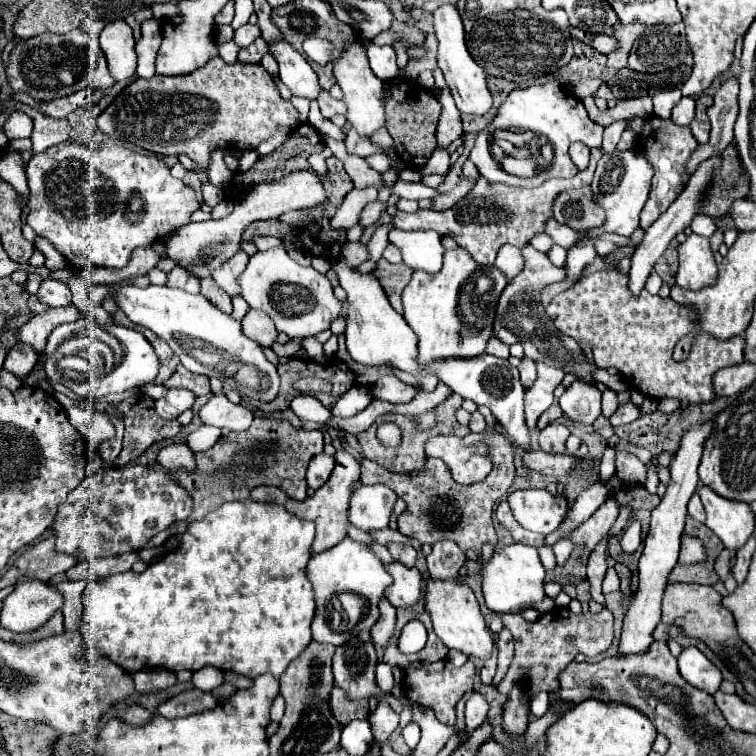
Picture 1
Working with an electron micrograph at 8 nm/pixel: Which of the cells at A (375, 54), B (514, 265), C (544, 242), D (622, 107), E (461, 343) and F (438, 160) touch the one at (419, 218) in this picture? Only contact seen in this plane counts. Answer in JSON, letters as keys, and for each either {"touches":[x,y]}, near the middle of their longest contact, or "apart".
{"A":"apart","B":{"touches":[501,246]},"C":{"touches":[533,234]},"D":{"touches":[617,120]},"E":{"touches":[473,258]},"F":"apart"}

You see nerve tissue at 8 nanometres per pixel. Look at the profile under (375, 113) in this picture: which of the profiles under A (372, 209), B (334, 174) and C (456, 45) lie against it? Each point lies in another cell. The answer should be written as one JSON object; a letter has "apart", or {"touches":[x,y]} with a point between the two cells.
{"A":"apart","B":"apart","C":"apart"}

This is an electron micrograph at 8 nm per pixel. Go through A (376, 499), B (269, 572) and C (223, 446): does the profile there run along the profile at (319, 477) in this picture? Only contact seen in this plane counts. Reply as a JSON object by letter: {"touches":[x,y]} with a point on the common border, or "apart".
{"A":"apart","B":"apart","C":{"touches":[307,468]}}

